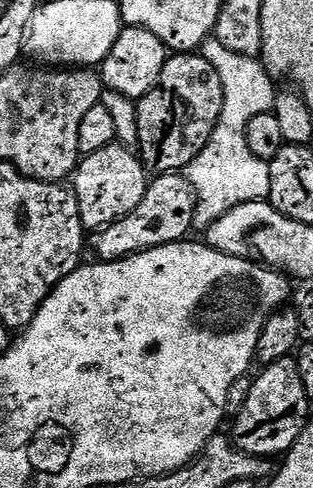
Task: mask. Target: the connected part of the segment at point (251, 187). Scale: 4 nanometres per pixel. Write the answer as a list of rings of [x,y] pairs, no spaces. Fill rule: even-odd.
[[[204,39],[201,54],[217,70],[223,87],[221,118],[217,118],[217,126],[201,154],[197,154],[185,169],[187,181],[197,194],[195,228],[205,230],[213,226],[221,214],[229,214],[233,206],[269,197],[270,163],[257,158],[257,154],[249,150],[249,142],[245,142],[245,126],[249,126],[249,118],[257,118],[257,114],[274,109],[277,84],[256,57],[237,54],[221,46],[217,39]]]

